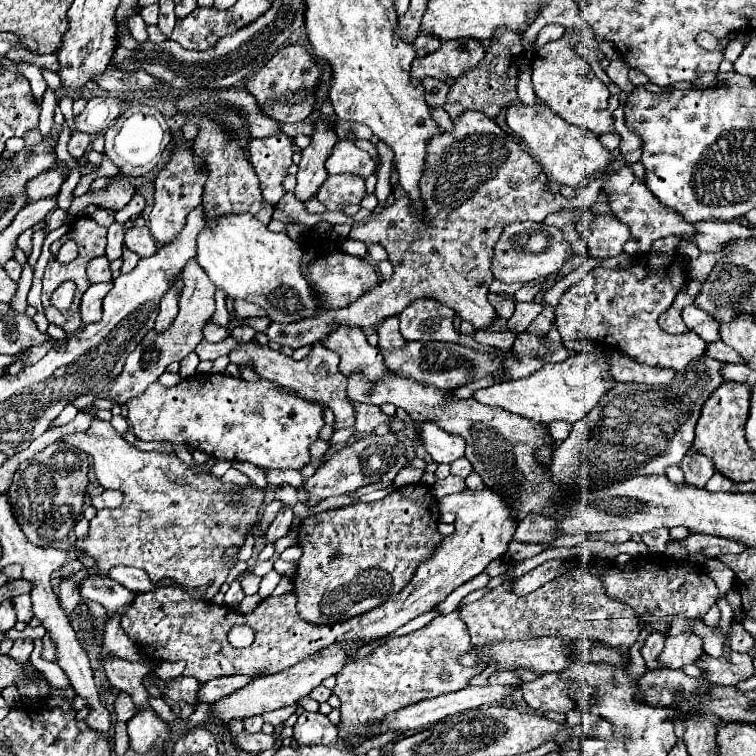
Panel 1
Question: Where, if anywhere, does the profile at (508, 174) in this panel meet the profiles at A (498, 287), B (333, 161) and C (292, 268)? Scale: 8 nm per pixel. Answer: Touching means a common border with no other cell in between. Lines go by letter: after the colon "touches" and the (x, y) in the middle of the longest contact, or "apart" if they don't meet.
A: touches (489, 285)
B: apart
C: touches (299, 320)

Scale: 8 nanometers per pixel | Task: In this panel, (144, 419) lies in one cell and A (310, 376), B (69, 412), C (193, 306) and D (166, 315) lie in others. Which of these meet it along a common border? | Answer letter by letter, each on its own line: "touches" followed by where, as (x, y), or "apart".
A: touches (312, 401)
B: apart
C: touches (142, 393)
D: apart

